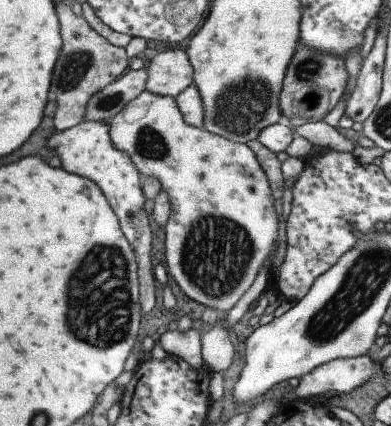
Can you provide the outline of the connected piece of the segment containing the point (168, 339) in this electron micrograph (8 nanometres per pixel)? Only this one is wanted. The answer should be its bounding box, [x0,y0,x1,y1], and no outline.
[158,329,206,370]

